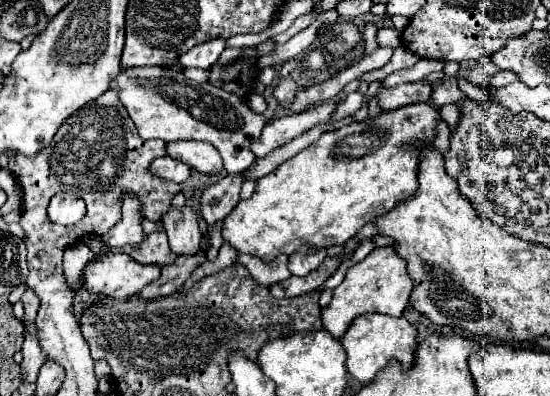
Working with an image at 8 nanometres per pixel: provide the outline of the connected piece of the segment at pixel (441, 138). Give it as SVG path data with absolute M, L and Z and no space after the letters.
M439 121L435 127L435 137L433 137L433 147L441 153L447 151L449 145L449 125L445 121Z

